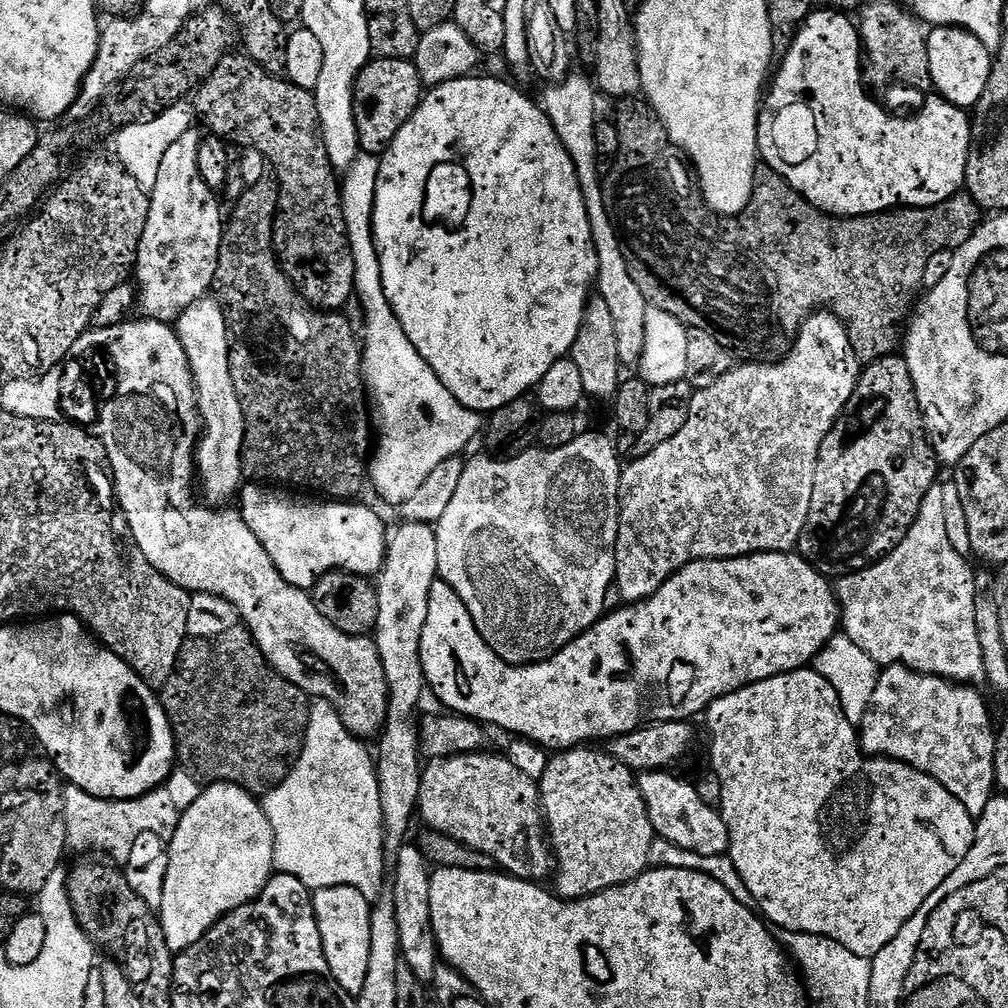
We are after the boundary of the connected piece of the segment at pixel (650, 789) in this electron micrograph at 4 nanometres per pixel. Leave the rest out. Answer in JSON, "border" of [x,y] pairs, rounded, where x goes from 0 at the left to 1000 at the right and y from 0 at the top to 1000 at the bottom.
{"border":[[[663,764],[641,766],[634,771],[635,787],[641,796],[643,811],[654,832],[663,833],[677,843],[697,849],[716,849],[721,846],[724,827],[717,809],[692,790],[689,777],[682,778]]]}

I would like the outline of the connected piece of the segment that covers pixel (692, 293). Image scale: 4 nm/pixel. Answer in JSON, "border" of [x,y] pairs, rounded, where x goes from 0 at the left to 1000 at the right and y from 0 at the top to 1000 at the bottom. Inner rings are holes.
{"border":[[[619,97],[612,103],[615,104],[611,107],[609,122],[613,129],[613,153],[611,158],[606,160],[604,167],[607,168],[604,171],[602,168],[597,182],[601,212],[605,212],[605,220],[617,240],[617,252],[621,252],[621,264],[625,264],[625,272],[629,272],[629,280],[633,288],[637,288],[637,296],[641,296],[644,304],[668,313],[682,326],[691,325],[700,327],[700,331],[708,331],[708,335],[712,335],[712,339],[716,339],[716,343],[720,343],[722,349],[738,359],[771,361],[777,357],[784,346],[790,342],[790,333],[794,329],[794,324],[806,314],[806,311],[814,308],[824,310],[835,318],[841,327],[845,346],[848,347],[849,354],[854,359],[864,359],[873,357],[876,353],[886,352],[894,340],[895,326],[917,286],[919,264],[925,253],[928,250],[953,246],[974,221],[973,206],[966,200],[966,196],[959,192],[946,193],[938,200],[922,206],[886,206],[884,210],[868,210],[866,214],[822,214],[815,207],[805,202],[799,194],[789,190],[777,177],[765,169],[759,170],[759,175],[758,172],[751,174],[750,185],[746,188],[746,199],[742,201],[738,210],[733,214],[713,214],[698,201],[698,195],[694,193],[688,182],[688,172],[680,156],[661,133],[661,125],[653,117],[647,104],[638,97]]]}

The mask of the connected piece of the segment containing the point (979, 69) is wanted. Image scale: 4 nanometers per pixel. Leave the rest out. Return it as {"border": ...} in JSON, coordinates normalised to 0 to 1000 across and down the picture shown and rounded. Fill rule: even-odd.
{"border":[[[926,27],[921,33],[925,87],[946,105],[957,109],[967,108],[982,81],[984,72],[986,52],[985,49],[980,49],[980,46],[958,28]]]}

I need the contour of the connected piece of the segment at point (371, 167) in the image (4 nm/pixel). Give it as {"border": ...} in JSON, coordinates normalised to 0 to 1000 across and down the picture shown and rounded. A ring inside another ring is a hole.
{"border":[[[358,151],[343,168],[339,179],[341,219],[351,252],[352,297],[361,305],[359,360],[361,383],[371,406],[371,421],[377,424],[377,441],[367,452],[367,480],[385,500],[396,502],[412,490],[432,464],[442,454],[456,452],[459,444],[478,429],[477,410],[468,409],[431,371],[411,347],[403,327],[395,319],[379,284],[379,264],[371,240],[371,196],[378,156]]]}

